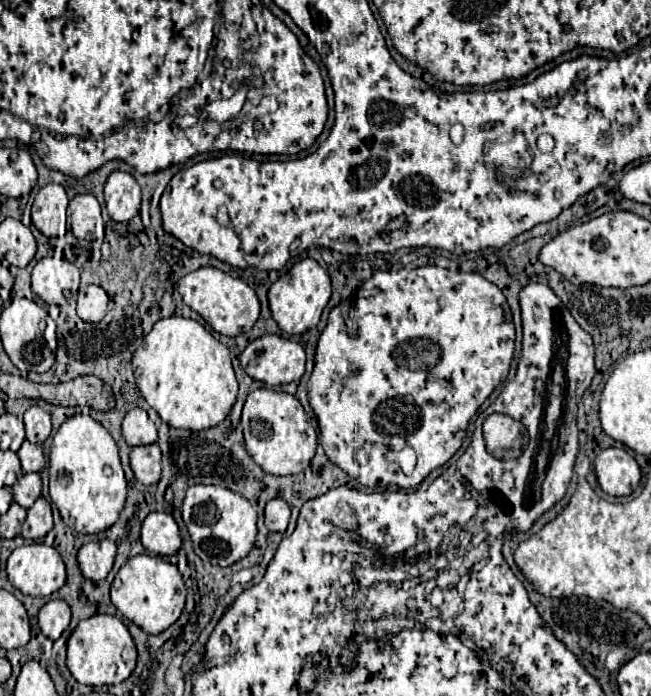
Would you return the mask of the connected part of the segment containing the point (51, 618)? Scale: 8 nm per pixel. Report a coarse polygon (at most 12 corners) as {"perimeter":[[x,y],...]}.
{"perimeter":[[60,598],[40,608],[38,624],[50,640],[70,624],[70,608]]}

